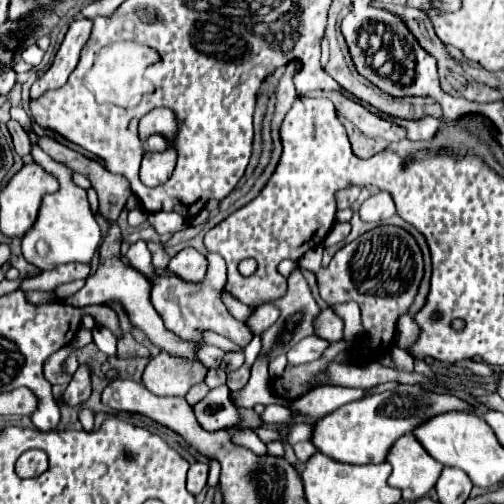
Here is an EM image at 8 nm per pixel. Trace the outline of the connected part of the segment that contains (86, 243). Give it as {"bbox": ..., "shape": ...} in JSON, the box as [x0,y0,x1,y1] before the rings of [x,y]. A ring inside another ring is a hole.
{"bbox":[22,144,102,270],"shape":[[[32,144],[32,156],[36,160],[36,164],[40,164],[44,170],[48,170],[50,174],[54,174],[58,178],[60,190],[44,196],[36,224],[22,238],[22,256],[30,264],[38,266],[40,270],[52,270],[54,266],[68,264],[68,262],[90,264],[90,260],[94,258],[94,254],[100,246],[102,232],[100,232],[96,216],[90,208],[90,202],[86,198],[86,190],[76,186],[74,182],[70,182],[72,172],[64,164],[58,164],[56,160],[52,160],[38,144]]]}

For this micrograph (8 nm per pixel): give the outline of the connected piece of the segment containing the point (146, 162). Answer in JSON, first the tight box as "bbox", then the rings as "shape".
{"bbox":[140,150,176,186],"shape":[[[176,150],[146,154],[140,168],[140,180],[146,186],[160,186],[168,182],[168,178],[172,176],[174,164],[176,164]]]}

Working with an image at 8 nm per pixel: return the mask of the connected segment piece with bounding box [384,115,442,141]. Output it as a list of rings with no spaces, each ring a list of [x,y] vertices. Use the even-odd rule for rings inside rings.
[[[384,116],[385,118],[390,118],[393,122],[396,122],[399,126],[406,128],[407,138],[411,141],[430,141],[436,135],[438,129],[440,128],[440,120],[438,118],[432,118],[432,116],[426,116],[426,118],[422,118],[422,120],[405,120],[400,118],[392,118],[389,116]]]

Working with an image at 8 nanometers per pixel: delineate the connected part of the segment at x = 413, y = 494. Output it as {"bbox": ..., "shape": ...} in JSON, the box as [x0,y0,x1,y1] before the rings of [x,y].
{"bbox":[386,434,444,502],"shape":[[[404,434],[394,442],[386,462],[392,464],[388,484],[400,488],[402,498],[416,502],[424,498],[438,482],[444,466],[436,462],[414,434]]]}

